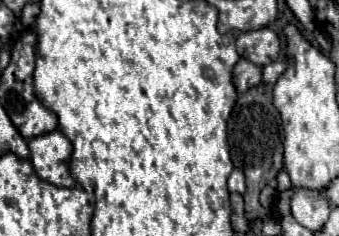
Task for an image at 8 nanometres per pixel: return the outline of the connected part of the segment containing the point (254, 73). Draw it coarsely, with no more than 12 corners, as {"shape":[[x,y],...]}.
{"shape":[[240,59],[232,71],[238,93],[262,79],[262,69]]}

